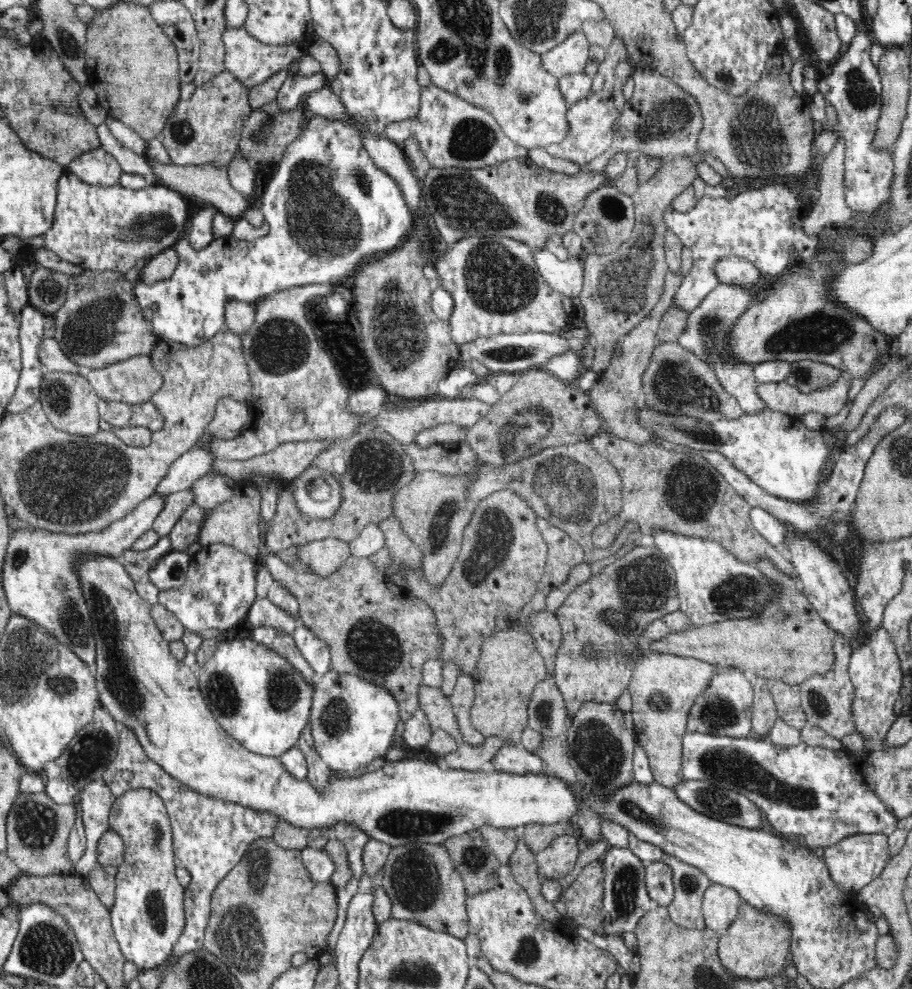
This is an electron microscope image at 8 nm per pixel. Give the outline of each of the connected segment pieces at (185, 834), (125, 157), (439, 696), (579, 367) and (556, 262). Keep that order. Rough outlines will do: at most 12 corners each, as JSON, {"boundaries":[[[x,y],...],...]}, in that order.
{"boundaries":[[[120,727],[114,797],[162,797],[185,888],[171,956],[203,950],[213,893],[281,818],[182,785]],[[105,123],[96,126],[101,147],[112,154],[122,173],[160,185],[146,161],[120,143]],[[421,684],[418,709],[433,729],[464,743],[450,699]],[[574,351],[551,356],[538,366],[566,384],[589,369]],[[533,250],[544,281],[566,297],[583,287],[583,258]]]}

